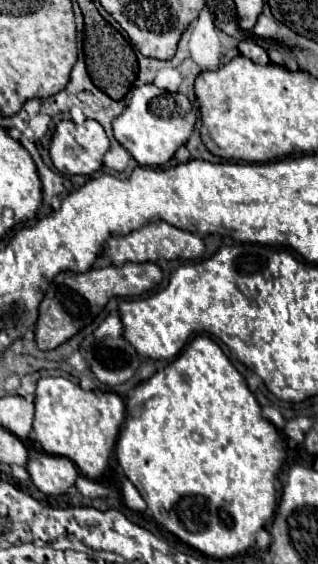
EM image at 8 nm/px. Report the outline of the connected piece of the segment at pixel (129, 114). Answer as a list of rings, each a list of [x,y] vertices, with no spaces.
[[[142,84],[132,90],[132,98],[126,110],[112,120],[114,138],[130,152],[140,166],[164,166],[174,152],[186,144],[196,124],[196,112],[188,98],[180,92],[166,92],[154,84]]]

